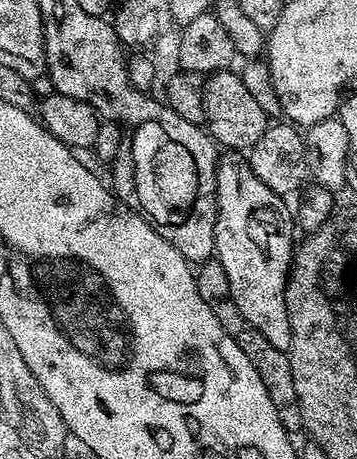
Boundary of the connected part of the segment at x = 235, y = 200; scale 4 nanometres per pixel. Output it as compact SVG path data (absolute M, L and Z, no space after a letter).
M227 156L217 168L215 199L214 257L229 276L229 292L237 312L273 344L273 348L290 351L291 329L289 312L285 304L287 273L291 256L295 253L297 222L293 210L287 207L288 199L261 184L253 172L250 161L239 156Z

